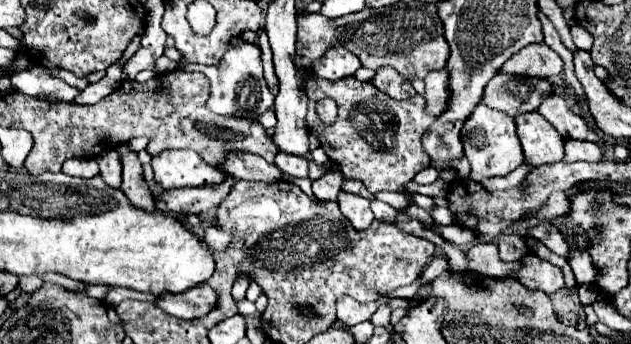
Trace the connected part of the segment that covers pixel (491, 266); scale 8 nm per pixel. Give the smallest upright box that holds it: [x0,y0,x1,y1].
[468,244,520,278]

